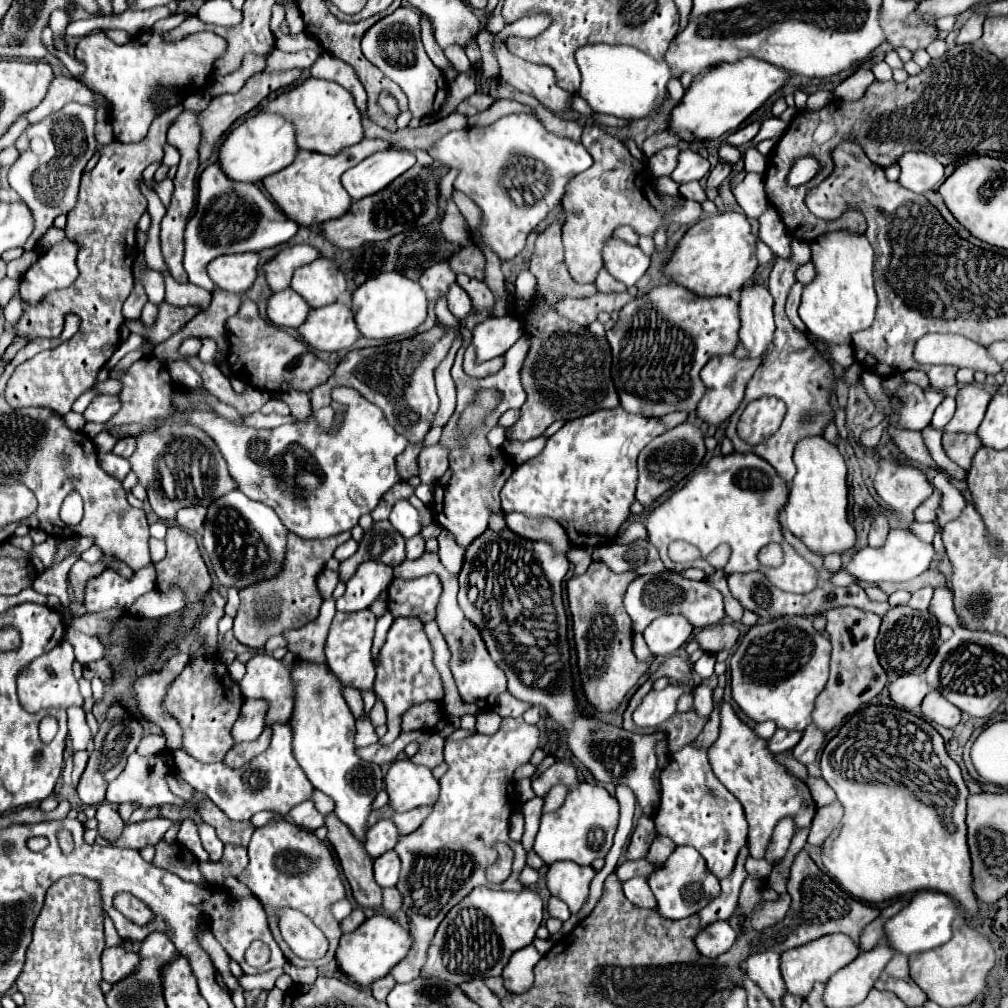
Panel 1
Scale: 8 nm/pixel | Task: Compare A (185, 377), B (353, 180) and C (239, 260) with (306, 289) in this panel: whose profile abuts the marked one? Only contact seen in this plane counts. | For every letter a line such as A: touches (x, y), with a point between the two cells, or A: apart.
A: apart
B: apart
C: apart

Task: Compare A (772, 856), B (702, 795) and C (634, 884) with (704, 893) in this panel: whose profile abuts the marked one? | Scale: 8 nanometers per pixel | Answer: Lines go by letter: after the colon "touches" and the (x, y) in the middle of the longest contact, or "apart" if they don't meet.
A: apart
B: touches (702, 857)
C: touches (652, 892)

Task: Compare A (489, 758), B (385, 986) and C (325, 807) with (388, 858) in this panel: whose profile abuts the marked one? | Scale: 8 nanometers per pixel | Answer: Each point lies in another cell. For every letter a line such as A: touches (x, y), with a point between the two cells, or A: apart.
A: touches (400, 865)
B: apart
C: apart

